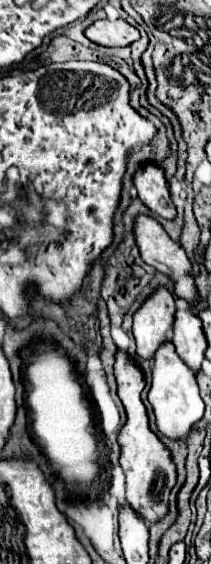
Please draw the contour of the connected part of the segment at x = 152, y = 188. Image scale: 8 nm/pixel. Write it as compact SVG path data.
M146 164L134 176L134 186L138 190L138 198L158 216L166 220L176 218L176 208L170 200L168 182L164 178L164 170L156 164Z

